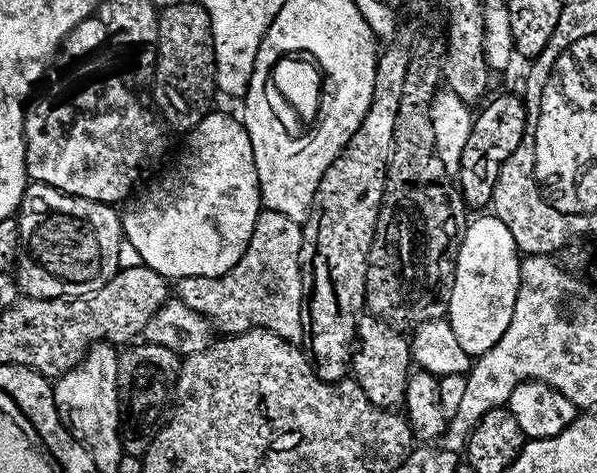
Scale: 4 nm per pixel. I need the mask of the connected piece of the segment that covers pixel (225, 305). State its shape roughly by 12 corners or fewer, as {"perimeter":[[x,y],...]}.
{"perimeter":[[267,210],[221,276],[175,295],[221,333],[296,334],[301,221]]}

